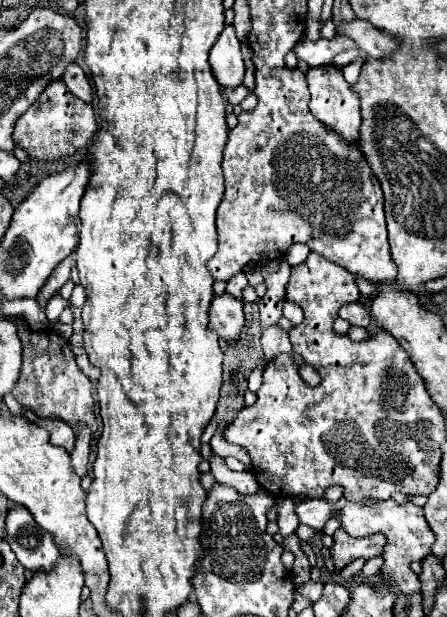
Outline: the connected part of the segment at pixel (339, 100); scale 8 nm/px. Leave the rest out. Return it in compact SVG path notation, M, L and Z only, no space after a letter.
M310 68L306 72L308 88L310 88L310 112L326 126L330 126L334 132L338 132L342 138L348 142L358 140L358 130L362 124L360 118L360 100L354 90L350 90L350 84L344 80L340 70L320 70L320 68Z

